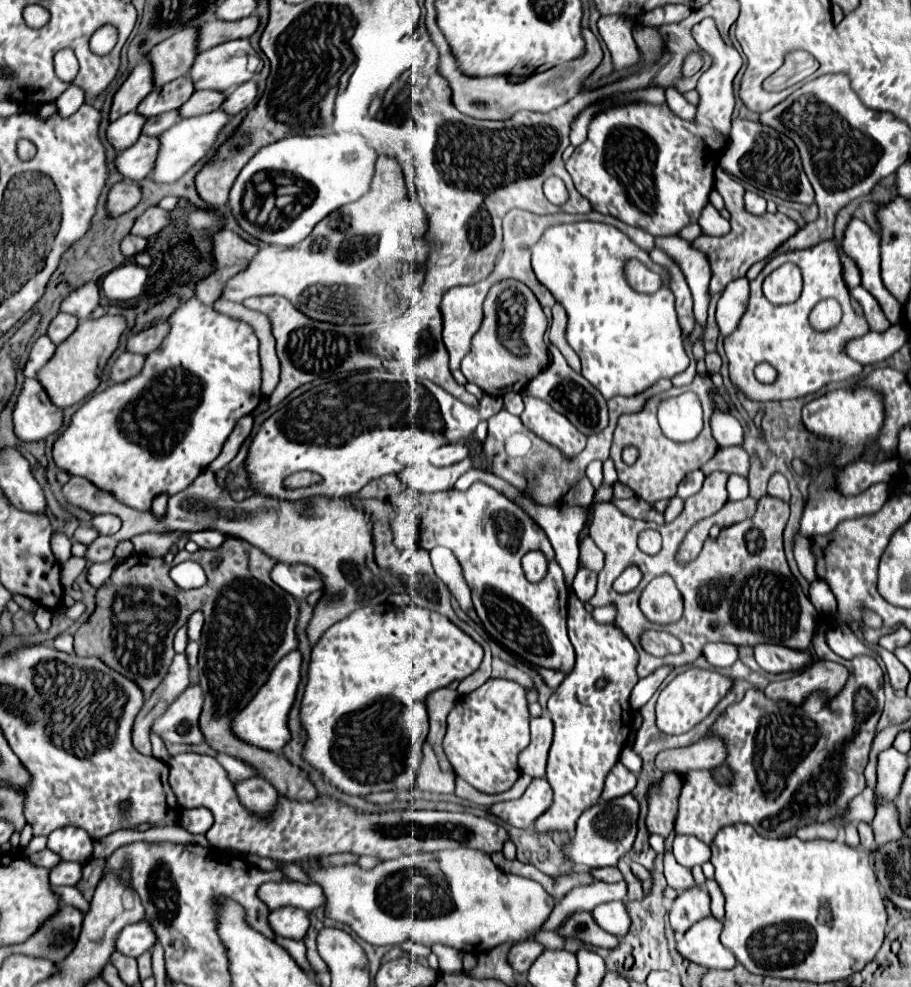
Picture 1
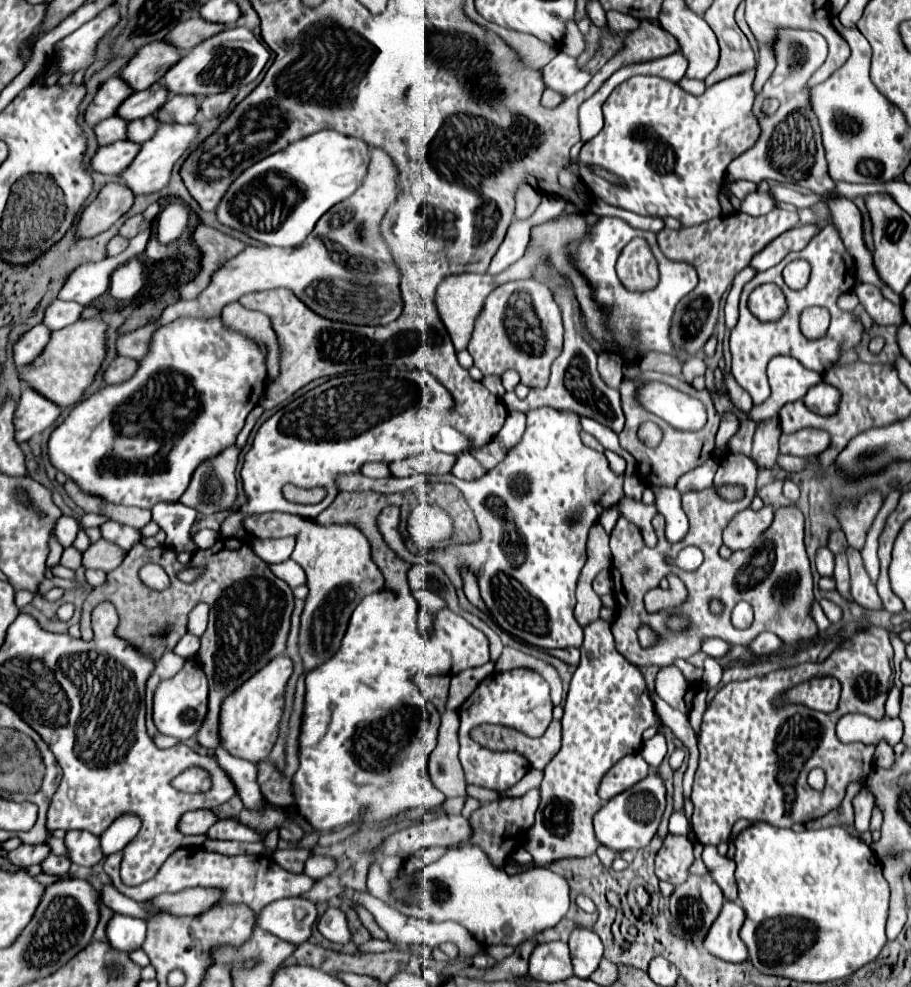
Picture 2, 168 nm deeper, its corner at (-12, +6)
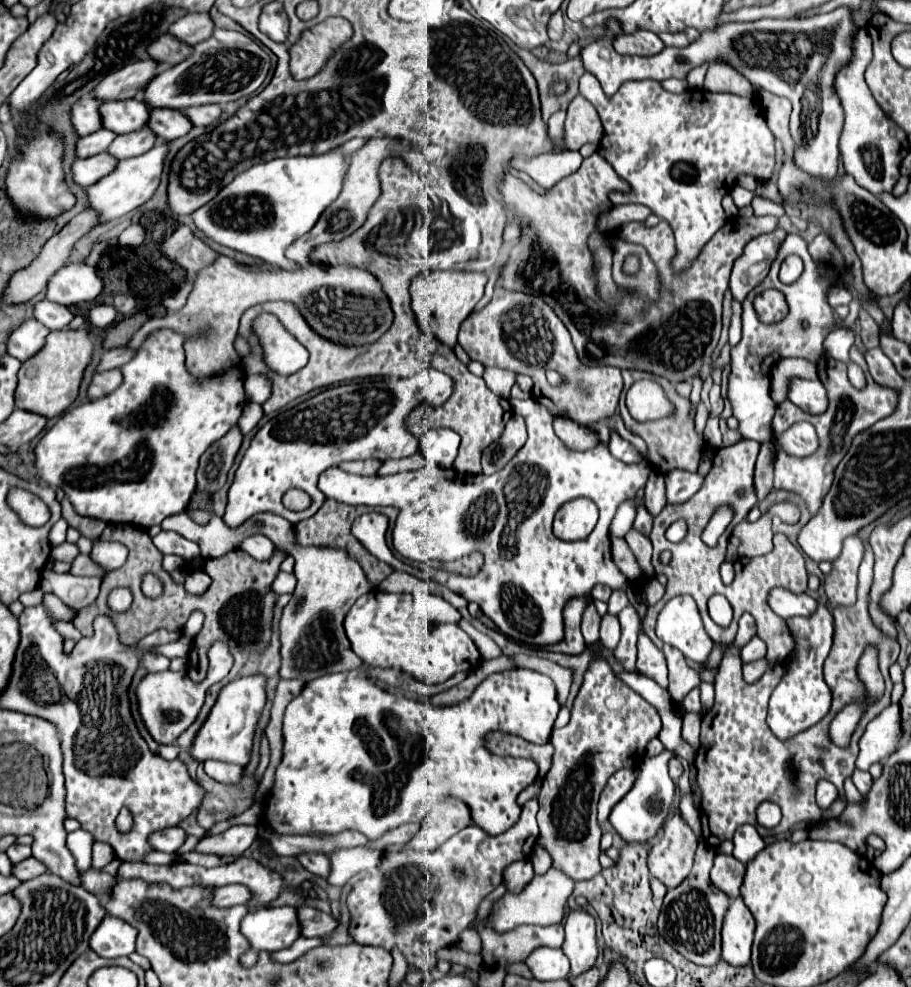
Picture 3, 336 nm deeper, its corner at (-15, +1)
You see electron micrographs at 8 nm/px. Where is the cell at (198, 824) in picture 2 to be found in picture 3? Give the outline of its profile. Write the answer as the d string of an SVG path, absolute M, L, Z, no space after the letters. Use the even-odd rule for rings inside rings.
M177 826L151 834L151 846L155 846L157 852L177 852L183 842L185 842L185 832Z

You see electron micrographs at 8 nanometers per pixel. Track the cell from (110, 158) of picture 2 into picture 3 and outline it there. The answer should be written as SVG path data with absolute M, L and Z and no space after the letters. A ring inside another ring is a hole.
M107 152L91 156L91 158L83 158L83 160L75 160L71 166L71 176L73 182L87 188L93 182L97 182L99 178L103 178L105 174L109 174L115 168L117 160L113 156L109 156Z

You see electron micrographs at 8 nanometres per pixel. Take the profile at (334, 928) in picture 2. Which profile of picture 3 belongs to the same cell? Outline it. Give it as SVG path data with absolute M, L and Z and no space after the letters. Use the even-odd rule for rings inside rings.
M299 906L297 914L299 914L299 922L301 922L301 936L305 936L305 938L327 936L337 926L337 922L331 914L325 914L311 906Z

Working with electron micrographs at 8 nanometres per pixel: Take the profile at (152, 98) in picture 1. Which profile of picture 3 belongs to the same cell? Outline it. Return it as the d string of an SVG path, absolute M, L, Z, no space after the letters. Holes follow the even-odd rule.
M131 98L127 102L103 102L101 108L103 128L115 134L127 134L143 128L149 120L149 108L143 100Z

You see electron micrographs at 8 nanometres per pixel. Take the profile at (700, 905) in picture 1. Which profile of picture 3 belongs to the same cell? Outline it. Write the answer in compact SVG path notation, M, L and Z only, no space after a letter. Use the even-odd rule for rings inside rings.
M701 840L697 854L695 854L691 874L677 888L671 888L665 894L663 908L657 920L659 934L667 942L671 942L671 946L681 956L685 956L697 966L713 966L715 962L721 960L721 924L723 924L723 916L731 902L727 894L711 886L709 870L713 866L713 858L715 858L715 848L707 846L707 842Z

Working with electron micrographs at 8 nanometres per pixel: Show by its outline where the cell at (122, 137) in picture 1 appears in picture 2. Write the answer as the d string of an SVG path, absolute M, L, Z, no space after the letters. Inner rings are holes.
M110 117L106 121L100 121L94 127L94 133L98 137L100 145L108 145L114 141L122 141L128 137L128 121L124 121L122 117Z

